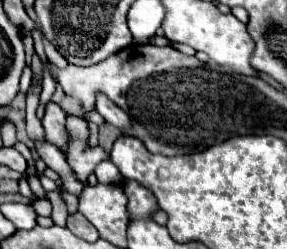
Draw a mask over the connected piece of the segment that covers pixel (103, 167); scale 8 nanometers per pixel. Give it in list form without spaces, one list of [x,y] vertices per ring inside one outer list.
[[[100,161],[94,169],[94,175],[98,177],[100,183],[116,183],[122,181],[120,171],[116,169],[116,165],[112,165],[112,161]]]

